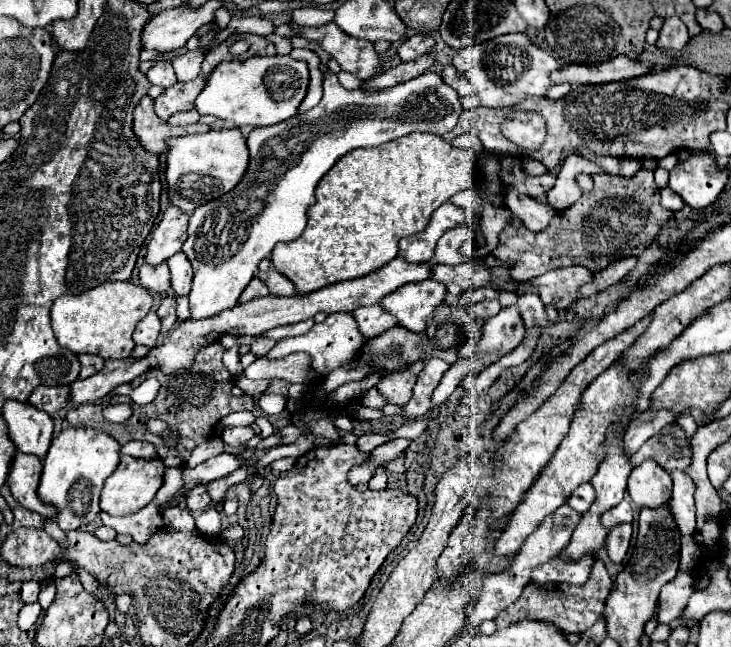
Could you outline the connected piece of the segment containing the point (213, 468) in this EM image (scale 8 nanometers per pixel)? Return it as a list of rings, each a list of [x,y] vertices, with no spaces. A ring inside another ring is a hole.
[[[223,452],[223,454],[215,456],[215,458],[209,458],[207,462],[199,464],[199,466],[195,466],[195,468],[185,468],[185,470],[183,470],[183,486],[181,486],[167,502],[159,504],[159,510],[163,512],[163,510],[167,510],[167,508],[171,508],[171,506],[177,506],[177,502],[179,502],[189,490],[193,490],[195,486],[205,486],[205,484],[209,484],[209,482],[213,482],[213,480],[219,480],[219,478],[231,474],[233,470],[237,470],[239,466],[241,466],[241,462],[237,460],[235,454]]]

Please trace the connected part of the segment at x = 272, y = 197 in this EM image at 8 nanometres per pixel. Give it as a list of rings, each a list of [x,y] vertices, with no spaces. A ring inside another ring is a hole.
[[[319,64],[319,70],[325,74],[321,102],[315,108],[303,114],[295,114],[281,124],[269,128],[255,128],[247,138],[251,160],[241,184],[237,184],[233,192],[227,192],[225,196],[199,206],[189,218],[189,238],[183,244],[183,252],[195,272],[193,288],[189,294],[193,320],[209,318],[221,310],[233,308],[245,286],[257,274],[257,264],[271,254],[275,244],[291,242],[303,234],[307,226],[307,210],[315,204],[315,186],[343,154],[355,148],[379,146],[383,142],[389,142],[391,138],[405,136],[409,132],[433,132],[441,136],[455,128],[463,112],[457,92],[445,86],[441,76],[433,72],[425,72],[415,80],[385,90],[347,90],[339,84],[337,74],[331,72],[327,64]]]

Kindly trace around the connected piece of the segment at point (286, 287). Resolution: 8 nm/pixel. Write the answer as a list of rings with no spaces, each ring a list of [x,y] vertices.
[[[269,268],[267,272],[259,272],[257,278],[267,284],[273,296],[295,296],[293,284],[289,284],[289,280],[285,280],[285,276],[281,276],[275,268]]]

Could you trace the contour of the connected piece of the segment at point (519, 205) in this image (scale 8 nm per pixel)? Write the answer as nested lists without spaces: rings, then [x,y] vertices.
[[[509,192],[505,204],[513,214],[517,214],[525,228],[533,232],[541,232],[549,226],[551,218],[555,216],[555,210],[549,204],[541,204],[537,200],[529,200],[527,196],[517,196],[517,192]]]

